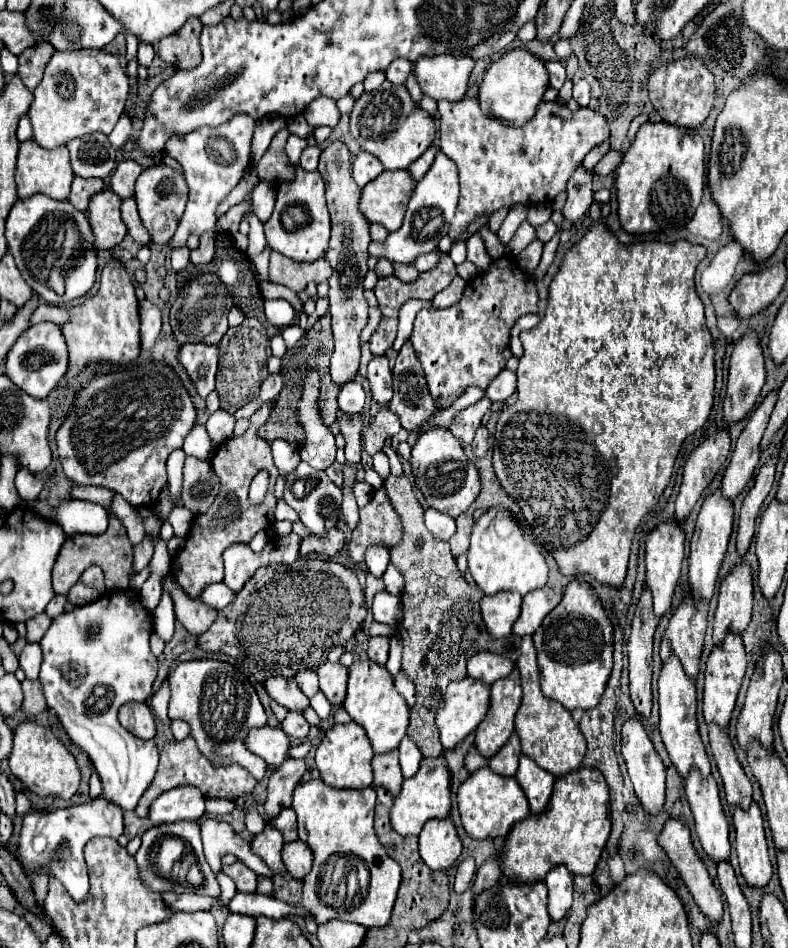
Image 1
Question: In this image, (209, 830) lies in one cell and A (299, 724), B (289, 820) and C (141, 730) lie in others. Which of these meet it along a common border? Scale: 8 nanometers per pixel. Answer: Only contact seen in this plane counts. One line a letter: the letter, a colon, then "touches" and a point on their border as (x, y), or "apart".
A: apart
B: apart
C: apart

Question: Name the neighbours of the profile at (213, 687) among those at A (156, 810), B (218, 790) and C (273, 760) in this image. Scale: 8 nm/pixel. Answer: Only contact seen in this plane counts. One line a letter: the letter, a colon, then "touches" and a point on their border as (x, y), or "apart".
A: apart
B: touches (221, 764)
C: touches (250, 749)

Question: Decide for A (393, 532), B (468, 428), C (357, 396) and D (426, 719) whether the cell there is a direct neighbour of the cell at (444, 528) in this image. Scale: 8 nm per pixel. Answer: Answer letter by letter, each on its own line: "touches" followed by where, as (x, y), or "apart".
A: apart
B: apart
C: apart
D: touches (429, 531)

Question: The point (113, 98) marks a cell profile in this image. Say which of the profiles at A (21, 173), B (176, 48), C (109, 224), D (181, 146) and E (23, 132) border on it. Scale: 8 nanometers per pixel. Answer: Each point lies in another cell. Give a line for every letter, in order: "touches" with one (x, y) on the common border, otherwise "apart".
A: touches (45, 147)
B: apart
C: apart
D: apart
E: touches (30, 125)

